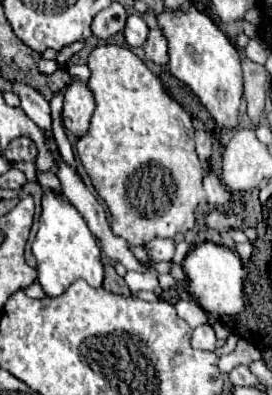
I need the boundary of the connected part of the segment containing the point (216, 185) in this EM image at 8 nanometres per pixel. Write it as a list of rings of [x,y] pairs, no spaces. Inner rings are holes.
[[[103,44],[98,45],[91,54],[89,54],[89,60],[87,60],[87,66],[91,70],[91,78],[87,80],[87,88],[93,92],[93,98],[95,98],[95,114],[91,118],[91,126],[89,126],[89,132],[79,138],[77,142],[77,152],[79,152],[79,160],[83,164],[83,168],[87,170],[97,194],[105,200],[109,212],[111,212],[111,230],[115,232],[115,236],[121,236],[123,240],[127,240],[127,244],[131,246],[143,246],[147,244],[149,240],[153,238],[173,238],[175,234],[179,232],[187,232],[193,228],[193,220],[195,220],[195,208],[199,202],[211,202],[215,206],[219,204],[227,204],[229,200],[233,200],[233,194],[221,184],[219,176],[215,172],[211,172],[209,164],[207,162],[201,162],[195,154],[195,142],[193,142],[193,124],[191,124],[191,116],[163,90],[163,84],[161,80],[133,54],[131,50],[127,50],[126,47],[118,46],[115,44]]]

